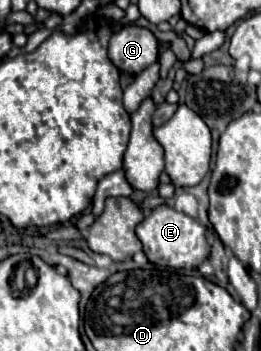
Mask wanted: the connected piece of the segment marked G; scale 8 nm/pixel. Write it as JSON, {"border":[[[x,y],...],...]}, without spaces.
{"border":[[[125,26],[109,40],[111,62],[127,74],[139,74],[159,56],[159,42],[151,30],[141,26]]]}

